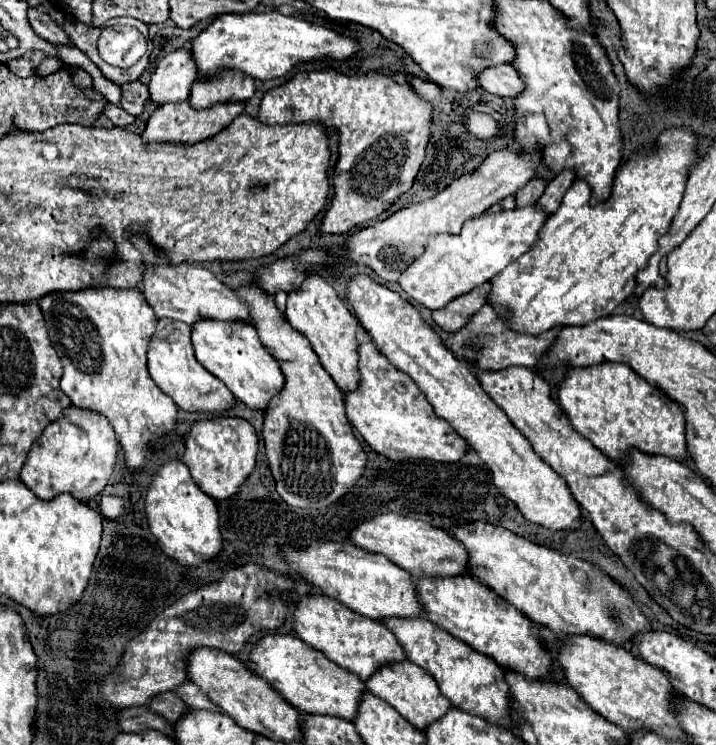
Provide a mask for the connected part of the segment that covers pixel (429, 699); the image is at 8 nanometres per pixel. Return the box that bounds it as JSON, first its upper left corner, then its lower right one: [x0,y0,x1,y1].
[366,660,448,728]

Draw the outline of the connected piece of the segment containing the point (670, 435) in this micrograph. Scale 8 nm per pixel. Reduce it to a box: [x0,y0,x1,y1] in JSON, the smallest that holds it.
[558,362,686,462]

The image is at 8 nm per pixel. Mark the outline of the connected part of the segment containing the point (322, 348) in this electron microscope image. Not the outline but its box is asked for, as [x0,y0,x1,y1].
[286,272,358,390]

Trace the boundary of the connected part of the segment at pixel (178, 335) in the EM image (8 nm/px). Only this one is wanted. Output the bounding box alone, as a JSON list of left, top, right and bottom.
[148,318,234,412]

